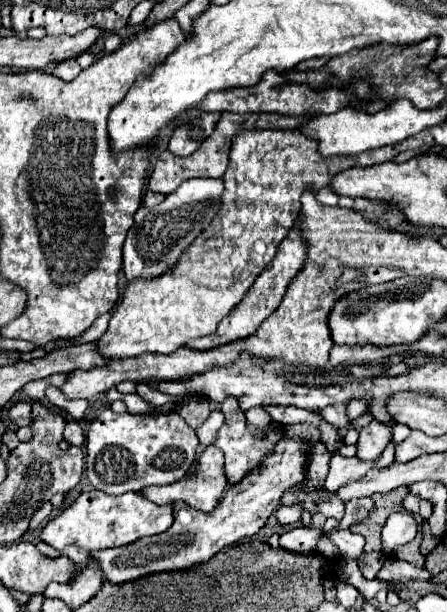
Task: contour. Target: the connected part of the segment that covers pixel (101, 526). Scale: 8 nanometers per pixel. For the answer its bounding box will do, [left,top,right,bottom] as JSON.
[41,490,173,550]

